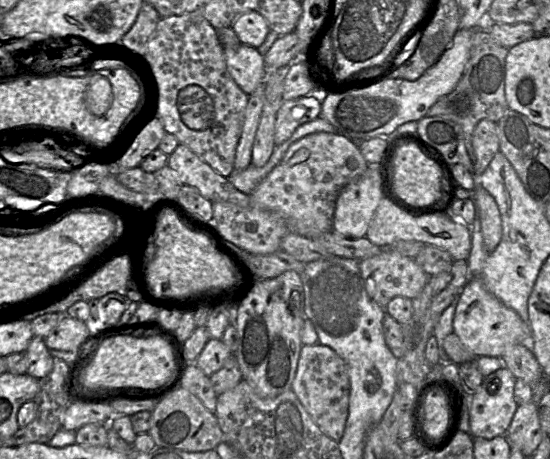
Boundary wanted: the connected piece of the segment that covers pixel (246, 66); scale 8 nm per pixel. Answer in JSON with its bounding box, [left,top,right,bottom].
[225,44,266,95]

